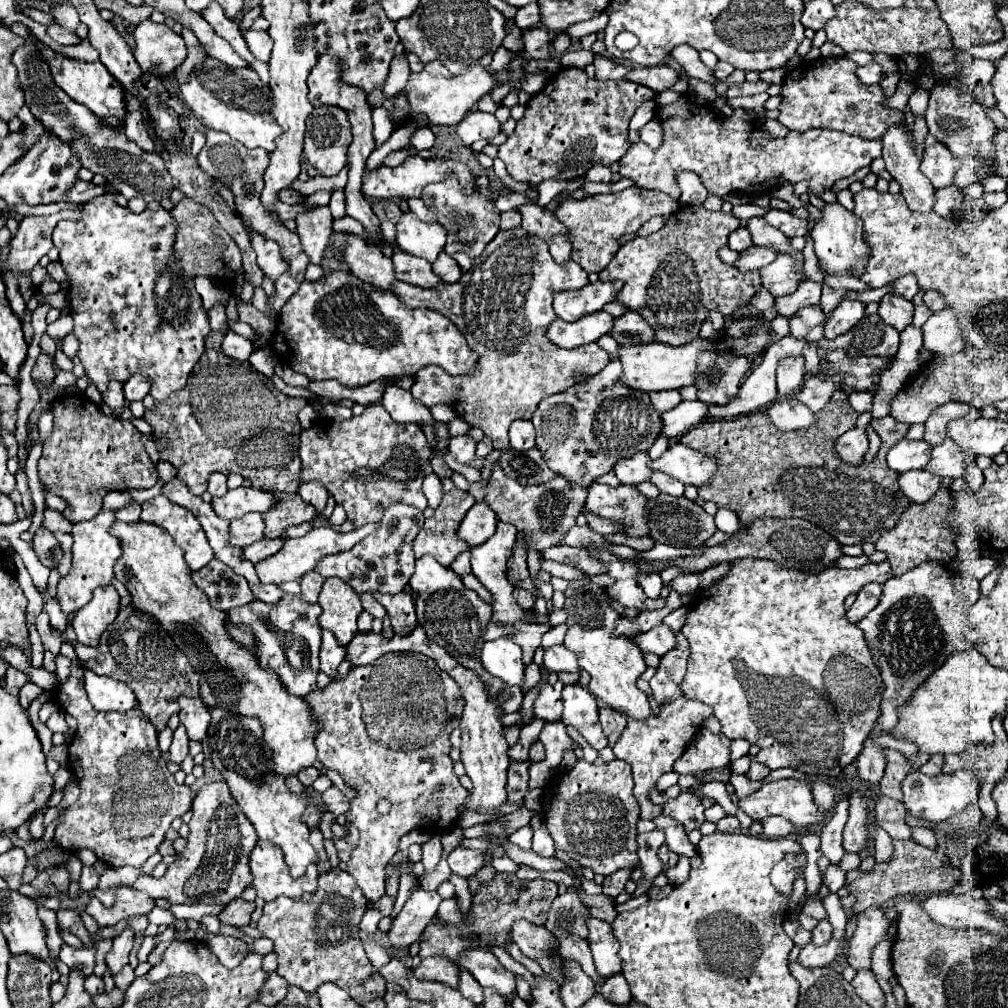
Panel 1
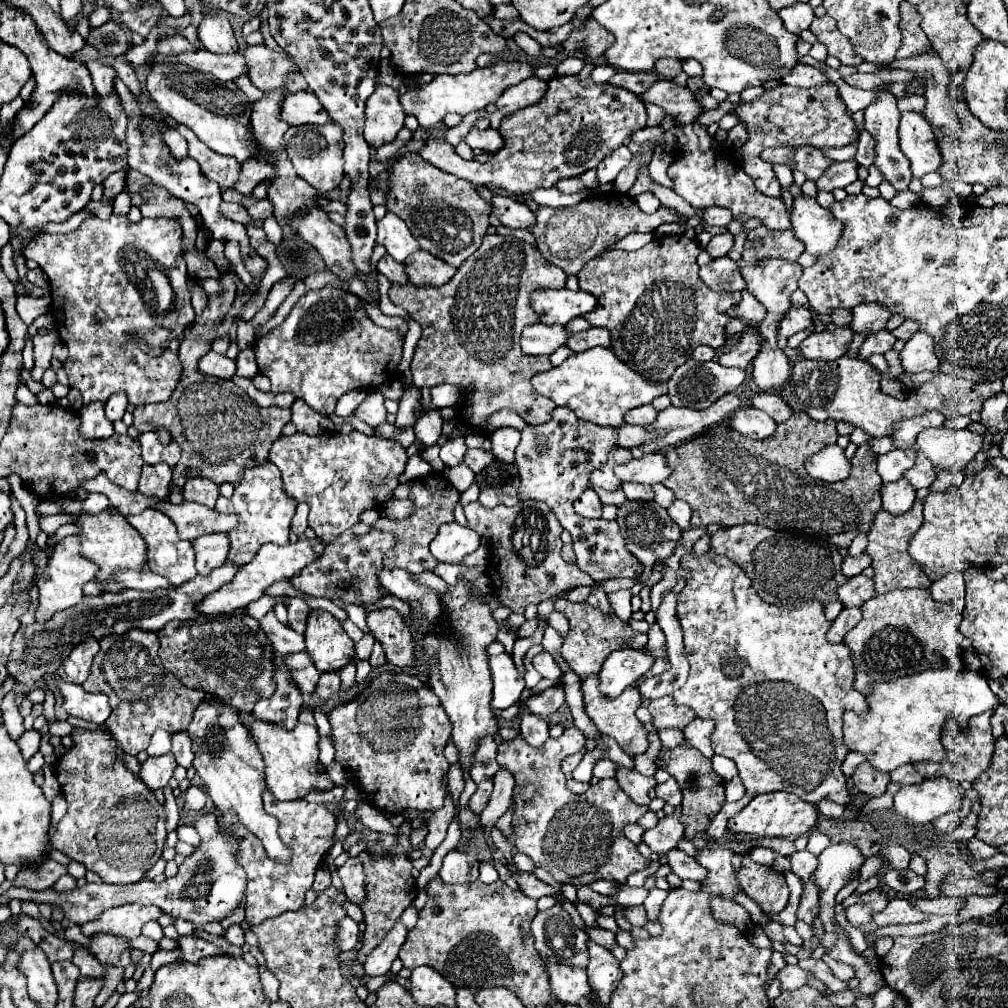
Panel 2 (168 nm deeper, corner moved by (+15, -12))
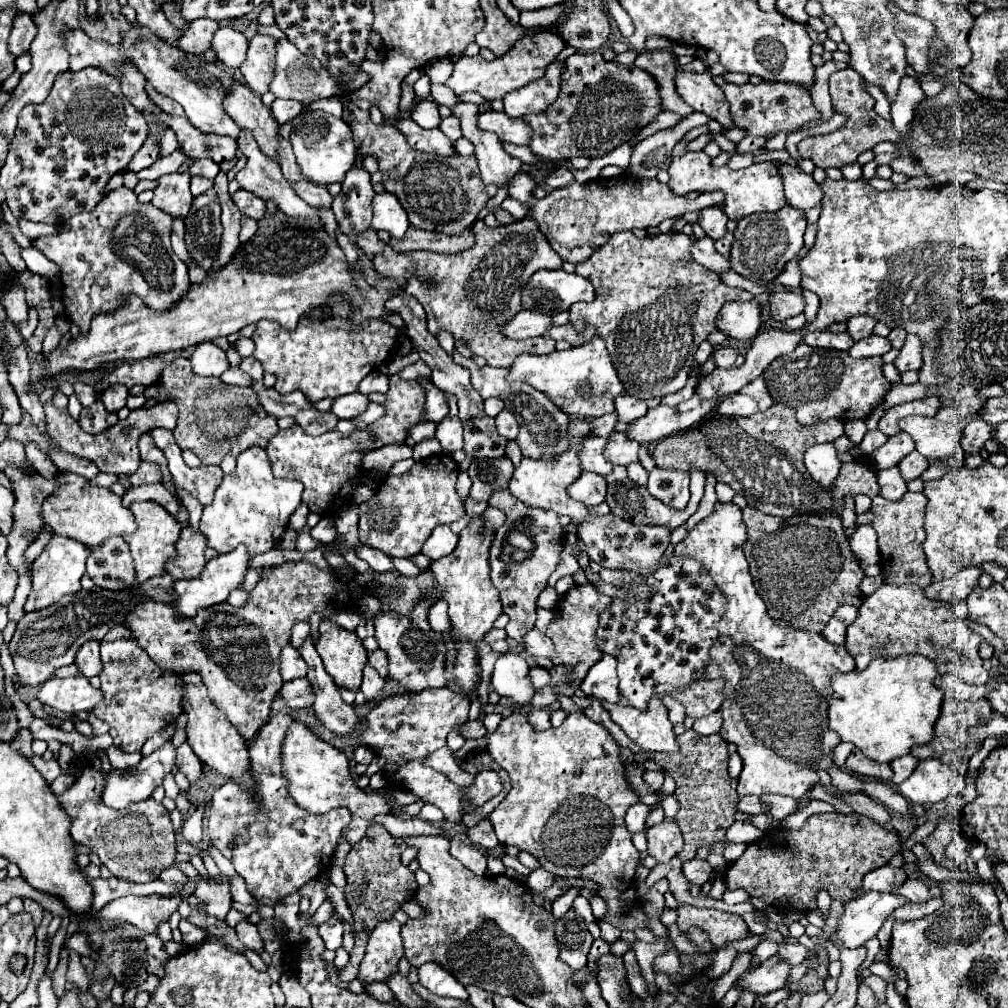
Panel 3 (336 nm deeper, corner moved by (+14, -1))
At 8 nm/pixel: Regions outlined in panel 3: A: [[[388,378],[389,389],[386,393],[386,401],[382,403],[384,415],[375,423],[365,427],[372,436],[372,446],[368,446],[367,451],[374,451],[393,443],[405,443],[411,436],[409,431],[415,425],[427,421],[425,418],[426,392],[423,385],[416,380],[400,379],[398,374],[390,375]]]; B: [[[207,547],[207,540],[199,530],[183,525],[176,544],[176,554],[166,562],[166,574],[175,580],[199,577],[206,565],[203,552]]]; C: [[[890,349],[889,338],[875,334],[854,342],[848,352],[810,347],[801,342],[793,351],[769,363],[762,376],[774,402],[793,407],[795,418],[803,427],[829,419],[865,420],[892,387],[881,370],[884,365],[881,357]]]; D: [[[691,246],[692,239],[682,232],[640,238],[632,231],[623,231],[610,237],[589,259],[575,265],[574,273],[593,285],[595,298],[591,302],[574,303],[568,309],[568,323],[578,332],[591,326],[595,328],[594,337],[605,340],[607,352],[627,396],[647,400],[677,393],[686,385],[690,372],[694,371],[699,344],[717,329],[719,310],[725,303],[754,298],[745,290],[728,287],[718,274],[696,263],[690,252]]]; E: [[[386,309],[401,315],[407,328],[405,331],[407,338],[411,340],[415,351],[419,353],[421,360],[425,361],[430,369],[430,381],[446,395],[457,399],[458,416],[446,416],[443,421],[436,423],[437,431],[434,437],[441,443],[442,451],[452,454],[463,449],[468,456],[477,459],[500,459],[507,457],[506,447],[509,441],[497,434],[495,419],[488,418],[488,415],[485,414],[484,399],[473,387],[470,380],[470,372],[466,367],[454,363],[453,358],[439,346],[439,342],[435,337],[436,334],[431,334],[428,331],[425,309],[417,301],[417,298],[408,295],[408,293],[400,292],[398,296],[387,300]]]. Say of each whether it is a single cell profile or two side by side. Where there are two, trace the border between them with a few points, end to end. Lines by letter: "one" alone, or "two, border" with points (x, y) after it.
A: one
B: one
C: two, border (848, 351), (855, 358), (874, 355), (880, 357)
D: one
E: two, border (458, 415), (463, 429), (463, 448)

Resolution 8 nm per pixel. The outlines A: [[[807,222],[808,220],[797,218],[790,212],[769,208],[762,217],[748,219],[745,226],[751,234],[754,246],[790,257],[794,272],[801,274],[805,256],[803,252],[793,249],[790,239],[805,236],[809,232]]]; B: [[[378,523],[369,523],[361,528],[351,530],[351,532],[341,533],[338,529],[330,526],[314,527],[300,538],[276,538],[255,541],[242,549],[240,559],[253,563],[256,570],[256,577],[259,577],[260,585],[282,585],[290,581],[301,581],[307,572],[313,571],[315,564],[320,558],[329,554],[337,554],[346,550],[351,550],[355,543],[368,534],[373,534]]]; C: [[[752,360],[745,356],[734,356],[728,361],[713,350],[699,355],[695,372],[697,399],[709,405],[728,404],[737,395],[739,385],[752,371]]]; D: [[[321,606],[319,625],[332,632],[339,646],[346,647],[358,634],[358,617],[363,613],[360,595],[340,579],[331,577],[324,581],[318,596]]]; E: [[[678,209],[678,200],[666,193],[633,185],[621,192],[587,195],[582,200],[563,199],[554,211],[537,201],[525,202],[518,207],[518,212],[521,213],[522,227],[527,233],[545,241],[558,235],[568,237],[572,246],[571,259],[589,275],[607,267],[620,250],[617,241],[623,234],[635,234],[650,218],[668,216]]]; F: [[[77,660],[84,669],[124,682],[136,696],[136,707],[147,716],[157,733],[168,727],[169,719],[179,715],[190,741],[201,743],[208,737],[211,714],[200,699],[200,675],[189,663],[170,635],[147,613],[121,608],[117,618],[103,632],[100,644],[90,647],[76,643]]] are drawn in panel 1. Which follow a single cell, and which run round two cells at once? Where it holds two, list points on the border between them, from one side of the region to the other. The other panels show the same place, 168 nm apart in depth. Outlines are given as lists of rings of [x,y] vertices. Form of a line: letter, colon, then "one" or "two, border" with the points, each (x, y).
A: two, border (762, 216), (770, 225), (774, 226), (789, 239)
B: two, border (286, 538), (275, 553), (264, 557), (254, 565)
C: one
D: one
E: two, border (554, 211), (554, 215), (566, 227), (568, 236)
F: two, border (199, 698), (187, 695), (180, 696), (177, 699), (178, 713)

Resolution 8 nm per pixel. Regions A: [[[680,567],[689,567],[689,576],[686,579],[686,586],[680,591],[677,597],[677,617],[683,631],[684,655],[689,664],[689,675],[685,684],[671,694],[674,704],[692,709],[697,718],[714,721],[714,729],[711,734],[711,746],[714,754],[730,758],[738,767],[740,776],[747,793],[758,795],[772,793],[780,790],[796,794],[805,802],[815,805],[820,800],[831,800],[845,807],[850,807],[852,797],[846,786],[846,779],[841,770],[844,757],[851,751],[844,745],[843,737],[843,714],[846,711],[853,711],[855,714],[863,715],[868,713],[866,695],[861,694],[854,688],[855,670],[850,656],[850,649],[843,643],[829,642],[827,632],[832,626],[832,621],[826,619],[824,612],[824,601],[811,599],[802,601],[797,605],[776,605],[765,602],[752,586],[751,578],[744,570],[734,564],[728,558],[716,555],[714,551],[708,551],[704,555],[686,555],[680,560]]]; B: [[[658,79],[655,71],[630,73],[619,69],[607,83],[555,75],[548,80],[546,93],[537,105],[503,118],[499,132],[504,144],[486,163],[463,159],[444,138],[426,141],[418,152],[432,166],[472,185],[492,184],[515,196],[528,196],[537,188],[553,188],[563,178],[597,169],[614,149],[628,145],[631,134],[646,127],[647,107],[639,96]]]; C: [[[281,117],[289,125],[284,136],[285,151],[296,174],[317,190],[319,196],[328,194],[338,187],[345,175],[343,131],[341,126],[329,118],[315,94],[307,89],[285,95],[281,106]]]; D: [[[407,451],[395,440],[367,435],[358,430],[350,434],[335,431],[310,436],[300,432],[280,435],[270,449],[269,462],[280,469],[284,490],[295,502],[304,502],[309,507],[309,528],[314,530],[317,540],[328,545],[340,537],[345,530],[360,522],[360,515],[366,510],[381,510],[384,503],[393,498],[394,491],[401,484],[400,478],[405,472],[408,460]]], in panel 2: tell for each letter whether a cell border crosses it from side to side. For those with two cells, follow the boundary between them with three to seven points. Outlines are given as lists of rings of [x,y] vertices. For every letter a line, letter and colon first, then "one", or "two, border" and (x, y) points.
A: one
B: two, border (606, 83), (629, 89), (638, 97)
C: two, border (332, 122), (324, 124), (304, 123), (289, 127)
D: one

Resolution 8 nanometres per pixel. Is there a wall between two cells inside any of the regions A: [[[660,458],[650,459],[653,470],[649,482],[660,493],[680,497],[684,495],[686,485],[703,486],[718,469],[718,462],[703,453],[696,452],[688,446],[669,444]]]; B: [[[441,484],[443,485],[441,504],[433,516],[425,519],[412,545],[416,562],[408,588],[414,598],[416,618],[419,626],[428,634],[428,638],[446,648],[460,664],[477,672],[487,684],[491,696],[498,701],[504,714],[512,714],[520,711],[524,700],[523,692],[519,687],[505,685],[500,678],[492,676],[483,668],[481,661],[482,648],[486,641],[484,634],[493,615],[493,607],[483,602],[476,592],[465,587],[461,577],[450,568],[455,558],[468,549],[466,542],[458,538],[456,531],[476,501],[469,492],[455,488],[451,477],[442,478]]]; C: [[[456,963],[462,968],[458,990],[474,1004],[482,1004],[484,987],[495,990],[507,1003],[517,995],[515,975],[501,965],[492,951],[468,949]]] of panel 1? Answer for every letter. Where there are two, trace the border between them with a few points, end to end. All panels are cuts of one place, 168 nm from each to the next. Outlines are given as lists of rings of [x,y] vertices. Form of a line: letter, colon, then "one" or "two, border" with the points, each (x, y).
A: two, border (654, 471), (658, 470), (668, 473), (685, 485)
B: two, border (416, 559), (421, 555), (429, 554), (443, 565), (449, 567)
C: two, border (462, 969), (465, 968), (483, 987)

